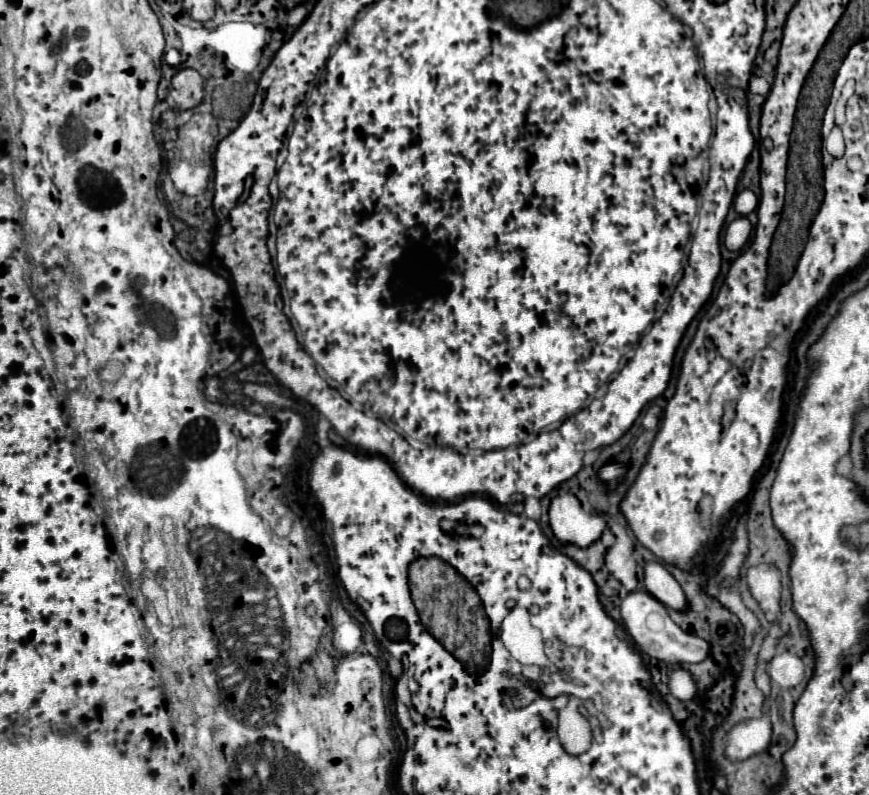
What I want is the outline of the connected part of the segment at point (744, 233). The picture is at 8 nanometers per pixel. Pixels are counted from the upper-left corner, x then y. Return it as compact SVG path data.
M739 216L739 218L735 218L729 226L725 229L725 246L729 248L729 250L741 250L743 248L743 244L749 240L749 234L751 234L751 224L749 224L749 220L745 218L745 216Z

